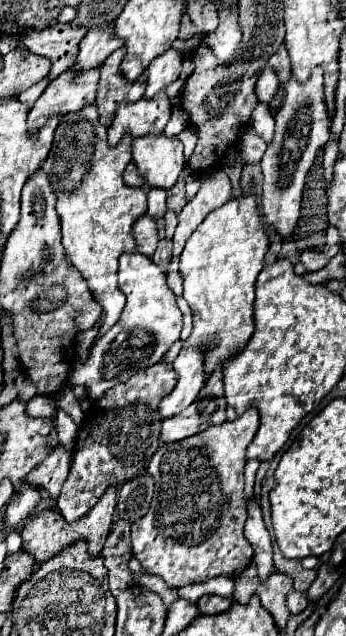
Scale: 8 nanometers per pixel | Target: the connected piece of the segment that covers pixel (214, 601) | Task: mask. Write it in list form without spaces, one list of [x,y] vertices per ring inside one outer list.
[[[206,595],[206,597],[202,597],[196,605],[198,605],[198,611],[200,611],[202,615],[218,615],[220,611],[226,611],[226,609],[232,605],[232,601],[226,599],[226,597]]]

